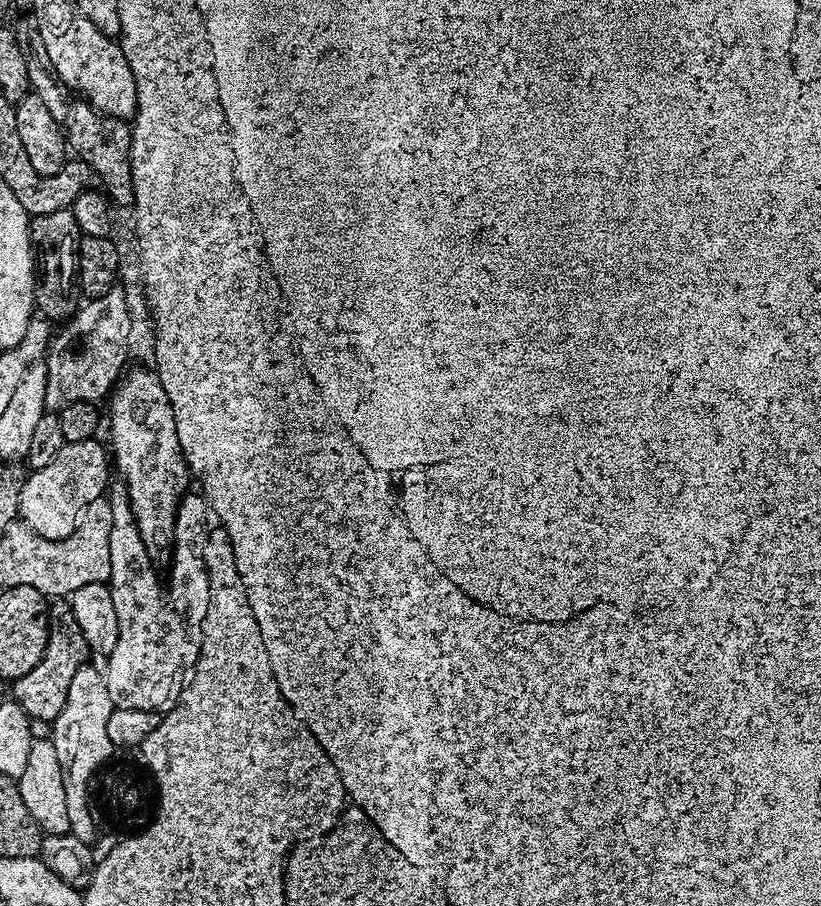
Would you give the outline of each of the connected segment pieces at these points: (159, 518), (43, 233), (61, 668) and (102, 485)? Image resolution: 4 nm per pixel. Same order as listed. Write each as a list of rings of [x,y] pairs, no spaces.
[[[151,367],[136,368],[125,371],[117,385],[110,393],[112,400],[112,444],[111,453],[114,455],[114,464],[120,467],[122,482],[128,488],[128,502],[136,518],[144,543],[149,549],[173,547],[176,539],[176,512],[180,509],[180,501],[189,491],[188,480],[190,471],[188,463],[184,460],[184,451],[178,440],[176,421],[178,413],[174,402],[166,394],[166,390],[159,375]]]
[[[71,208],[31,217],[32,246],[36,254],[36,307],[51,321],[67,321],[82,303],[80,286],[80,237]]]
[[[64,598],[51,601],[48,609],[48,641],[42,654],[42,662],[30,670],[30,674],[22,674],[11,685],[11,695],[22,705],[32,720],[55,722],[58,714],[62,714],[62,706],[66,706],[66,694],[70,694],[70,682],[74,674],[89,663],[90,649],[86,634],[78,624],[71,603]]]
[[[99,439],[80,442],[64,443],[62,450],[58,450],[58,455],[50,466],[42,466],[31,473],[32,477],[25,479],[20,485],[20,511],[19,519],[30,525],[40,536],[45,536],[51,540],[61,540],[74,531],[80,522],[80,516],[90,506],[90,502],[101,499],[109,487],[108,464],[110,468],[110,452],[107,447],[99,444]]]

